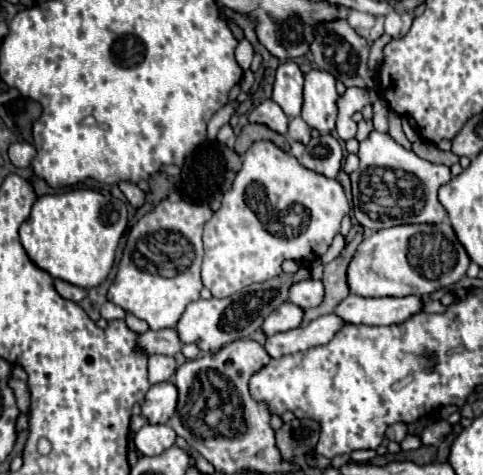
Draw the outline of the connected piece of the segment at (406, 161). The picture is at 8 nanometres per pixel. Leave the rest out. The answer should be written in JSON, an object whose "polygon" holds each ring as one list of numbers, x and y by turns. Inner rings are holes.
{"polygon":[[376,130,360,142,358,157,360,167,350,175,350,181,354,217,362,227,378,231,402,223,440,223,446,217,446,209,438,201,440,185,448,183,452,177,446,165,424,161,414,151,398,145,388,133,378,133],[396,171,400,171,400,185,396,179,390,179],[398,193,400,197,392,197]]}

